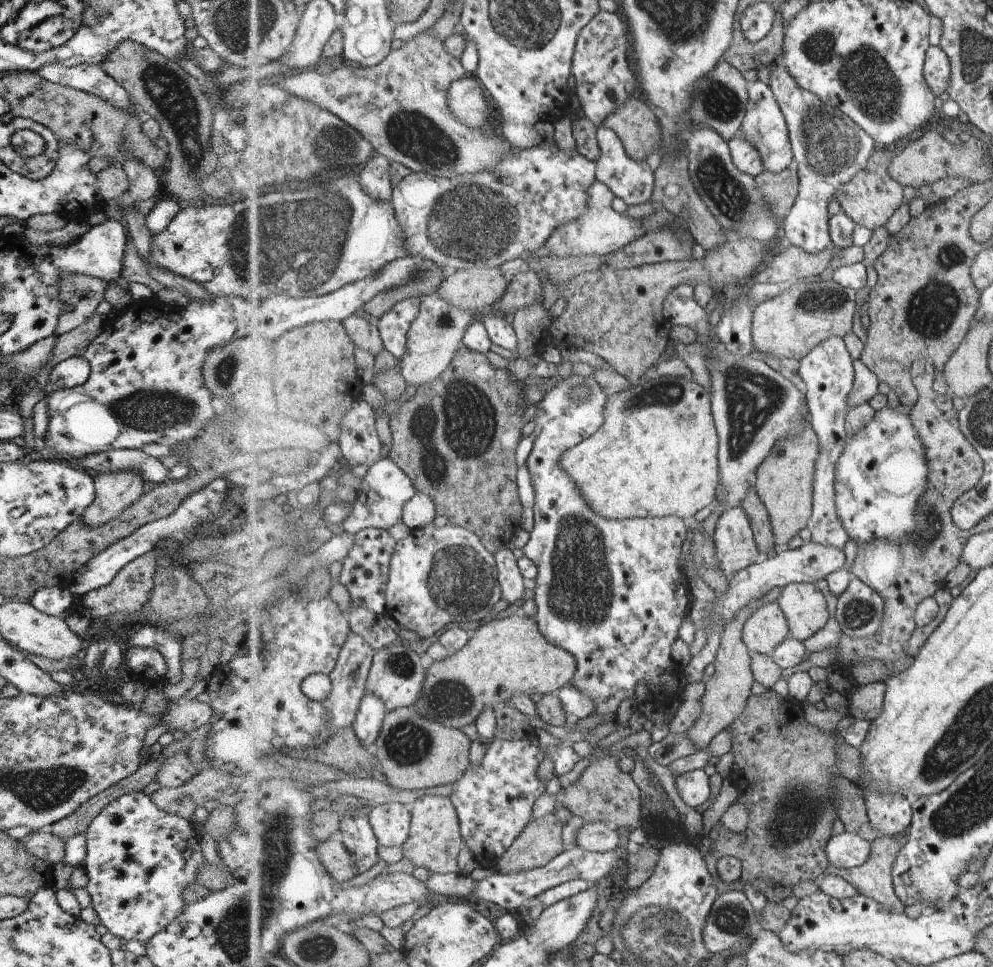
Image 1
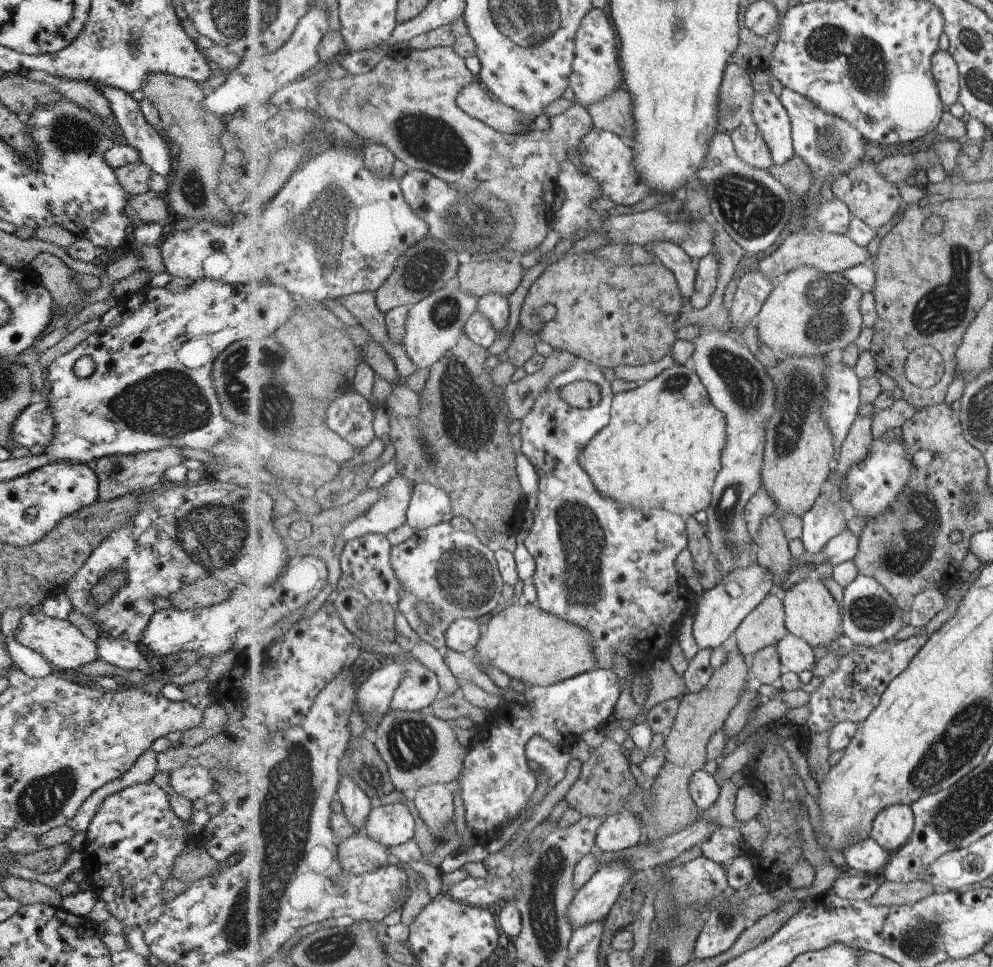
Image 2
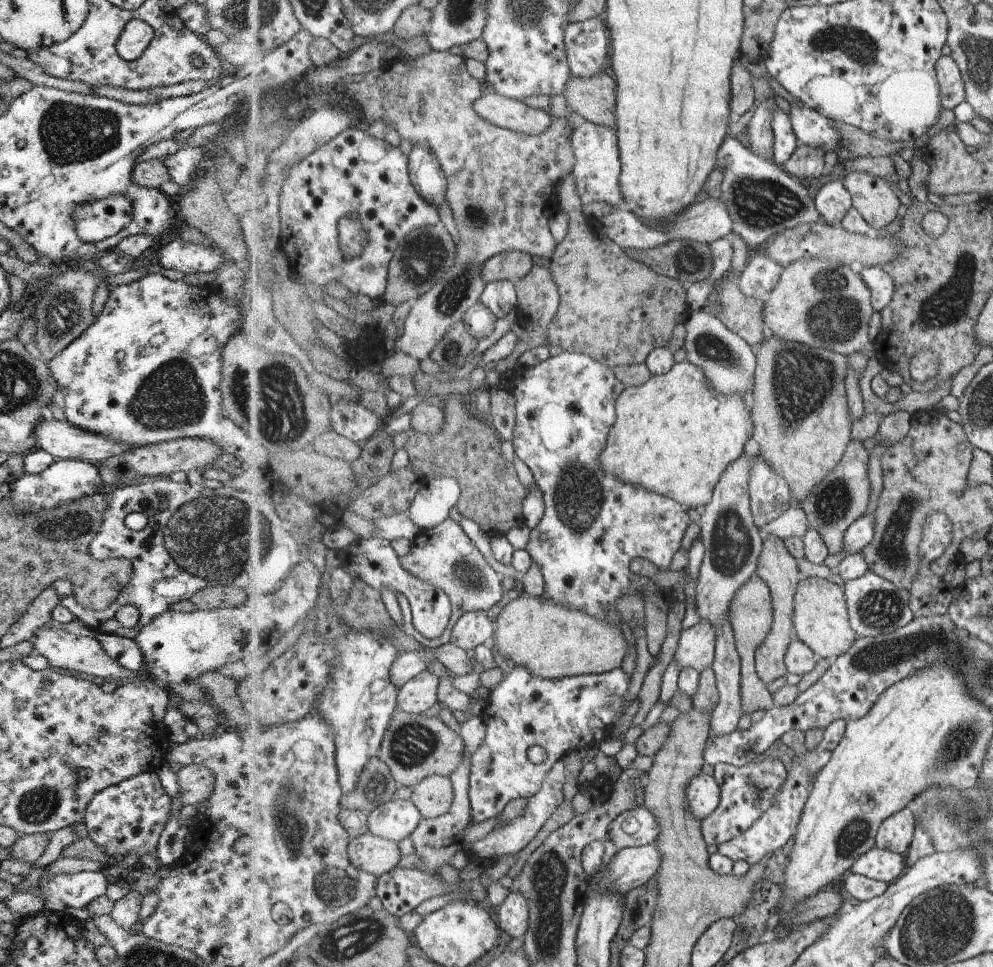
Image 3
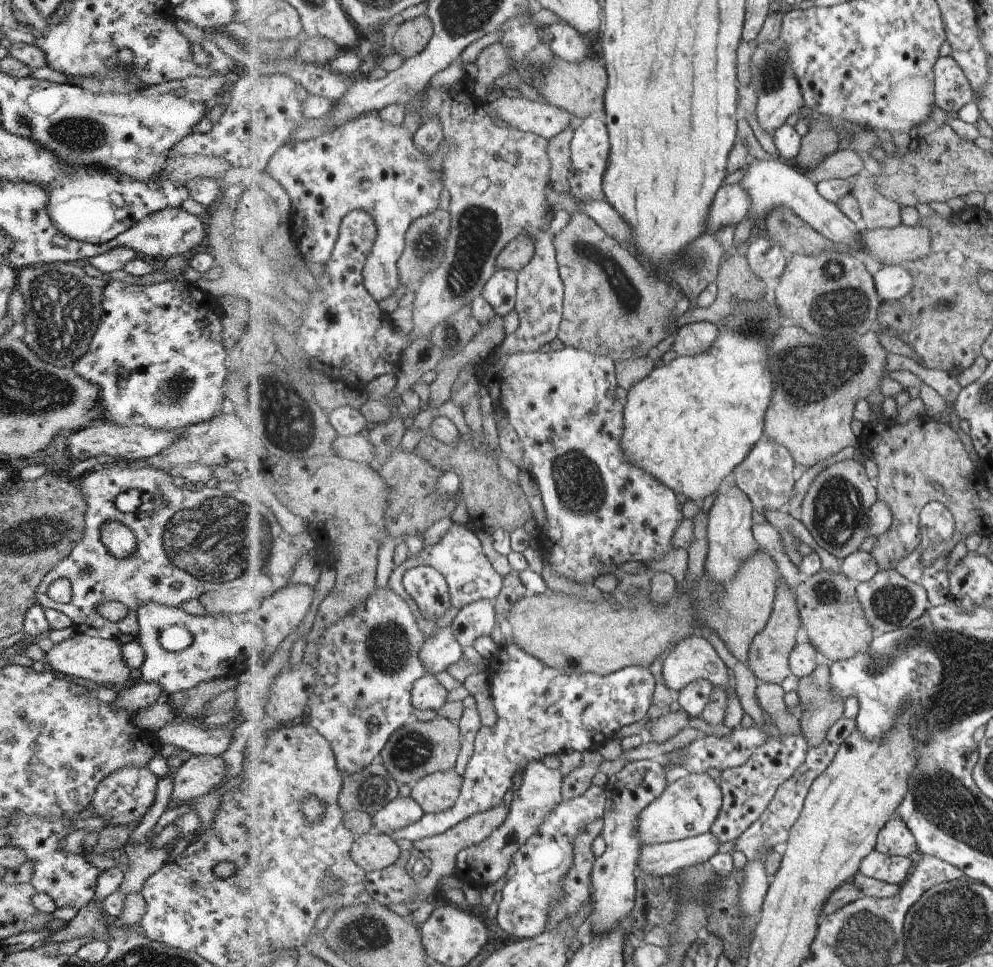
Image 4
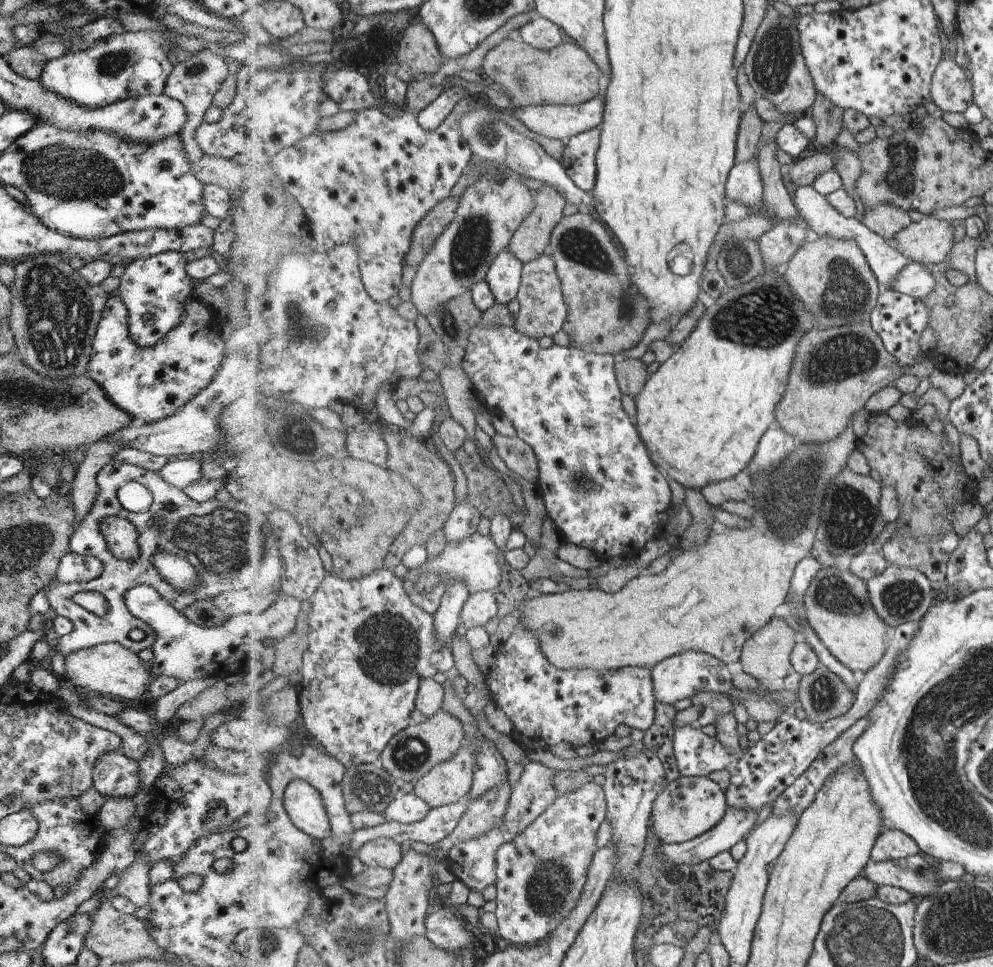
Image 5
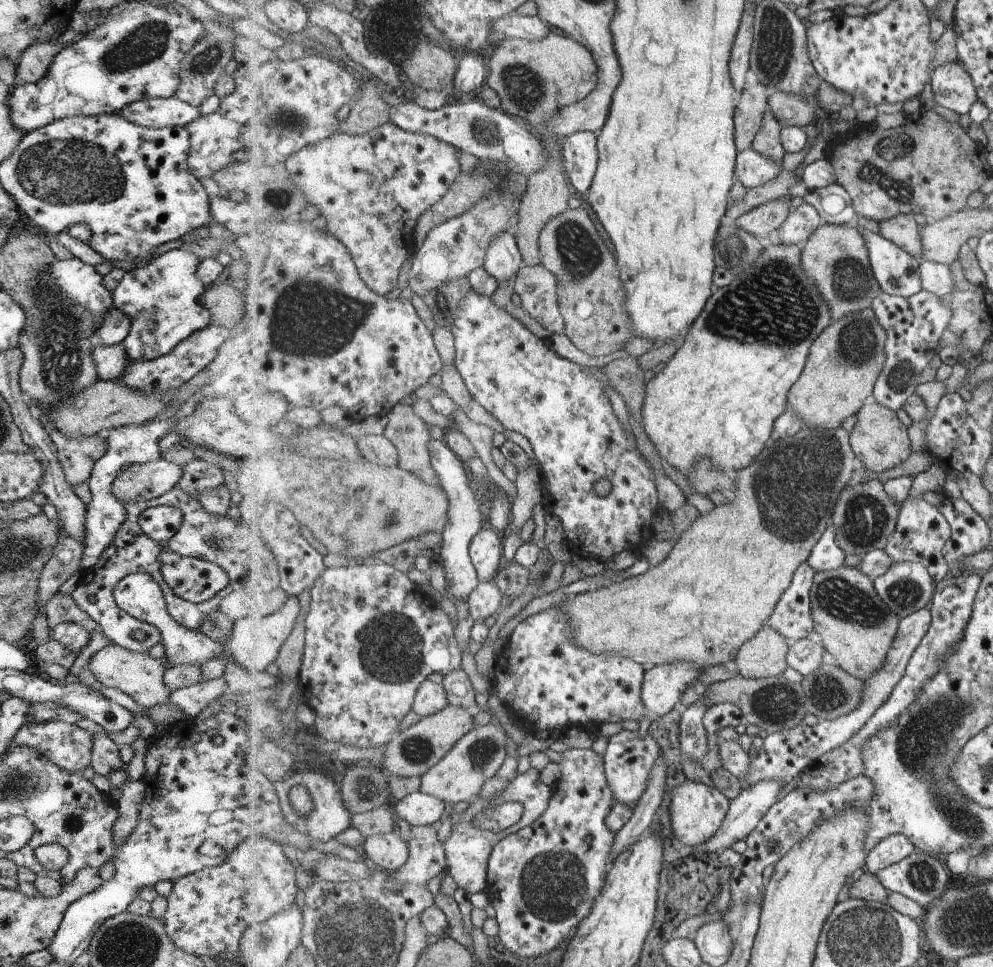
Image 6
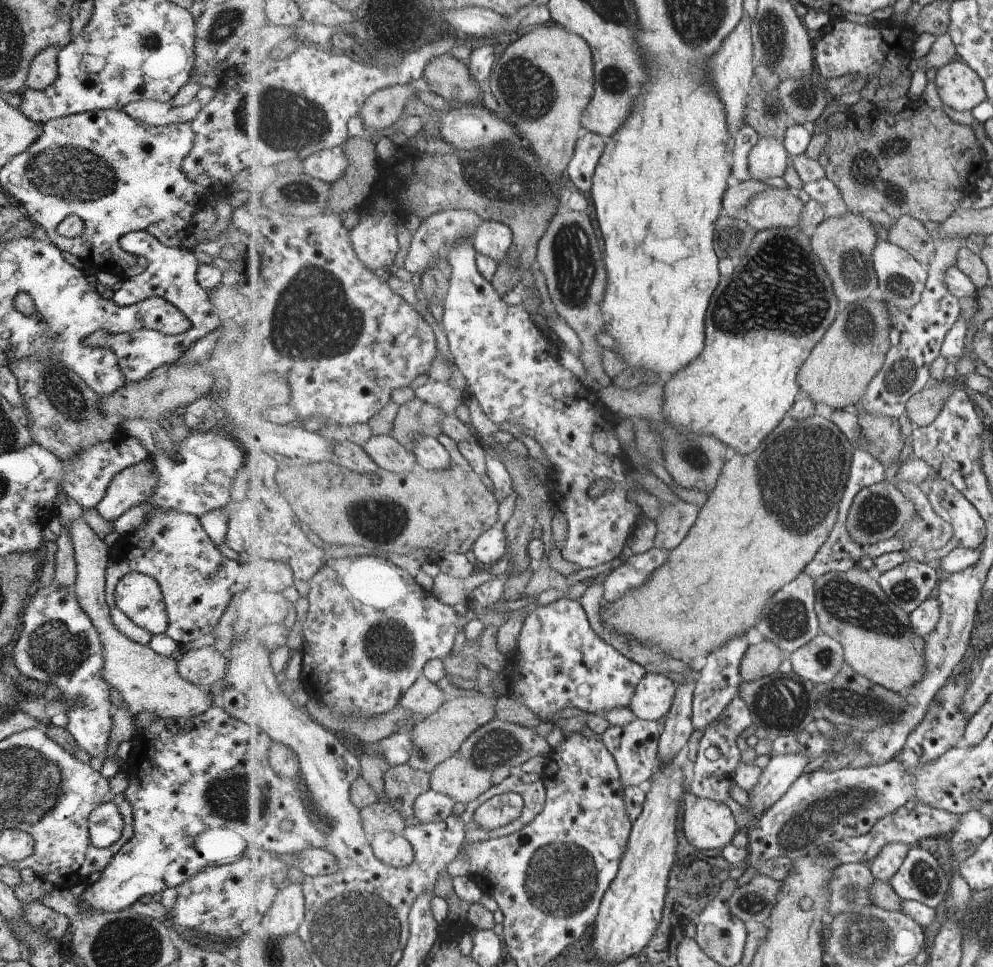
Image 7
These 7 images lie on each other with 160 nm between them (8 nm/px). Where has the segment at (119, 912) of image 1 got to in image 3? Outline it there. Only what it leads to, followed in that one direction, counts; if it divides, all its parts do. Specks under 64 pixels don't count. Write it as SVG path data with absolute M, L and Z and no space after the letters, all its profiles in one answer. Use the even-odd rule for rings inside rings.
M154 771L142 772L96 792L85 807L82 823L85 824L89 838L119 864L126 854L136 854L138 860L142 855L154 854L160 832L170 819L171 806L172 800L165 794L160 776Z

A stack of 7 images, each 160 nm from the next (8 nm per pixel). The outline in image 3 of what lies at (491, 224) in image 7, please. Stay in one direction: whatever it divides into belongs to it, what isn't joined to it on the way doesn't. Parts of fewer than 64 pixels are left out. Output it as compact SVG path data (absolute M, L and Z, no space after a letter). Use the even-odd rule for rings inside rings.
M493 281L486 284L480 302L490 308L498 318L505 318L518 305L516 285L511 281Z

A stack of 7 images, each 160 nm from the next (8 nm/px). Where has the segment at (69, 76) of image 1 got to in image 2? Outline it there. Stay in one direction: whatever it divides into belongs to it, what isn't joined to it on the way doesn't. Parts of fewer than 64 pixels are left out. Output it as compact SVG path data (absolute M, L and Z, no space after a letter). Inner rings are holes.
M93 81L87 82L93 85L107 99L114 116L114 121L122 132L125 144L133 147L138 152L139 162L147 165L153 173L160 174L167 180L170 172L170 163L173 159L169 156L169 147L166 145L167 141L159 131L155 130L144 119L136 95L131 95L124 90L109 85L102 85Z

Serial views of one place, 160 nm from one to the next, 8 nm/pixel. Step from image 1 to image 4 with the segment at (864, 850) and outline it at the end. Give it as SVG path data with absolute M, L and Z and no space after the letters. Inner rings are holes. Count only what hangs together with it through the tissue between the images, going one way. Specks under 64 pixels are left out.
M873 851L864 858L860 871L868 877L873 877L888 883L902 885L913 868L913 862L904 856L889 856Z

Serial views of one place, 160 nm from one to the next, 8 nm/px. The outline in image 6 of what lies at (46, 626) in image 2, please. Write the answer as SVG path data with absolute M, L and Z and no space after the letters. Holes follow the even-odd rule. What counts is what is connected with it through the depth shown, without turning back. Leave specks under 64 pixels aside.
M109 643L87 660L87 668L101 686L118 688L139 706L148 708L168 701L170 690L162 683L167 665L164 660L151 658L147 652L134 653Z

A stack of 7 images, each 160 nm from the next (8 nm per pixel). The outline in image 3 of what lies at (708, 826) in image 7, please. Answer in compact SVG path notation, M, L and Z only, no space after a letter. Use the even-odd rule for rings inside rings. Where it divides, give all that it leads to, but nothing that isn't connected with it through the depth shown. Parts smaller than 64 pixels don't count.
M701 773L688 786L688 799L692 813L702 821L720 807L722 792L714 775ZM645 806L623 811L611 824L608 836L617 848L655 844L660 835L656 816Z

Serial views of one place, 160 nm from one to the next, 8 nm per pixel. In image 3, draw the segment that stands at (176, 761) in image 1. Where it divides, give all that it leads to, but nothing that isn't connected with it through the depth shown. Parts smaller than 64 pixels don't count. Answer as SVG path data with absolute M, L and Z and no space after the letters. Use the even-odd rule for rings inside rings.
M199 760L184 764L173 777L177 781L179 792L171 799L170 818L176 816L183 805L196 805L207 800L212 793L214 781L212 772Z

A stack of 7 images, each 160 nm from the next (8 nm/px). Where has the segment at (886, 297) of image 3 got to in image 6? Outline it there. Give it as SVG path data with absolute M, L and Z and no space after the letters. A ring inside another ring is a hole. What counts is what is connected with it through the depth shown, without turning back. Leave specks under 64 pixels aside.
M921 260L920 277L923 290L934 295L947 298L954 291L954 274L950 265Z

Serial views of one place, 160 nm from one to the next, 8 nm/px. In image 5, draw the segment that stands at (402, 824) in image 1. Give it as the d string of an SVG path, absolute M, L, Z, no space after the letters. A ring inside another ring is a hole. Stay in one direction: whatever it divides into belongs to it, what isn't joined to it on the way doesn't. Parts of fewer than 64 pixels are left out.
M402 793L386 808L386 820L401 824L423 820L432 808L417 793Z

